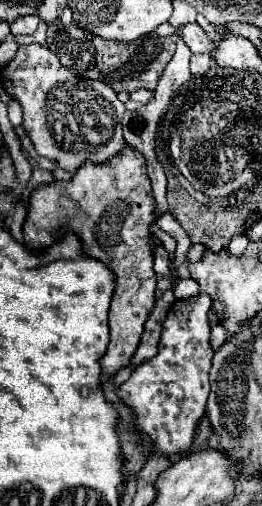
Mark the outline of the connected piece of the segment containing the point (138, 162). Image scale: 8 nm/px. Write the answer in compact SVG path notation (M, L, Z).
M130 145L104 163L86 161L70 181L38 185L30 195L24 221L26 247L38 251L54 243L64 231L74 231L84 241L84 251L104 261L118 277L110 305L110 347L102 357L104 377L130 363L154 307L156 273L152 271L154 241L150 227L156 219L156 199L146 171L146 157Z

